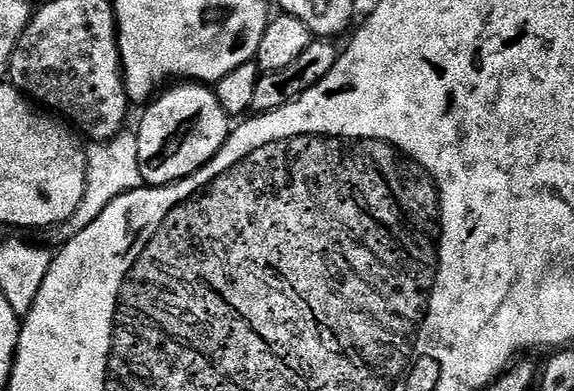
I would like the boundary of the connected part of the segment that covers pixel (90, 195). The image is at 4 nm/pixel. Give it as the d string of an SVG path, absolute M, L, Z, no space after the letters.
M123 132L111 138L109 142L91 145L86 150L84 200L80 208L76 208L74 215L62 223L60 227L62 242L72 240L80 232L84 232L84 228L88 228L88 224L92 224L92 220L96 220L96 216L100 216L100 212L104 212L104 208L112 204L112 200L133 190L142 189L144 183L140 174L140 165L137 164L137 138L137 133Z

